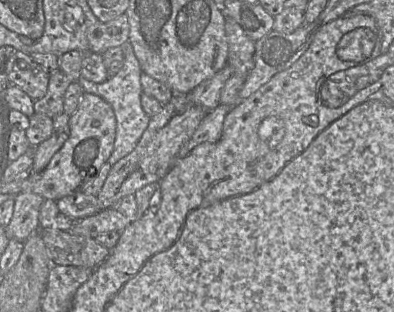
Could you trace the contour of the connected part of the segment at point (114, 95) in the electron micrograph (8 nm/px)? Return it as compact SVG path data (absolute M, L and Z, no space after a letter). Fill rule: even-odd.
M129 41L120 47L125 53L124 64L113 77L104 82L95 83L81 76L78 81L84 92L100 96L110 104L114 111L116 135L112 154L107 161L112 165L128 155L135 148L150 121L150 117L144 112L141 105L141 94L143 91L141 85L142 70L139 61Z

